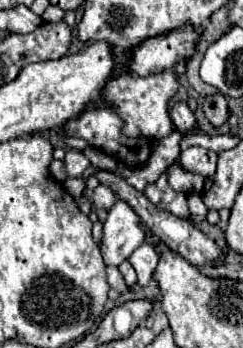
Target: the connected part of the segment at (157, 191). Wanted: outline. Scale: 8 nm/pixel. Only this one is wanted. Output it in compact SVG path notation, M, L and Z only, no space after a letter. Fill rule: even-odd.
M161 174L159 180L155 184L149 184L145 188L145 196L157 206L163 208L179 218L189 220L189 206L187 206L187 194L183 192L175 192L171 190L171 186L167 184L167 174Z

